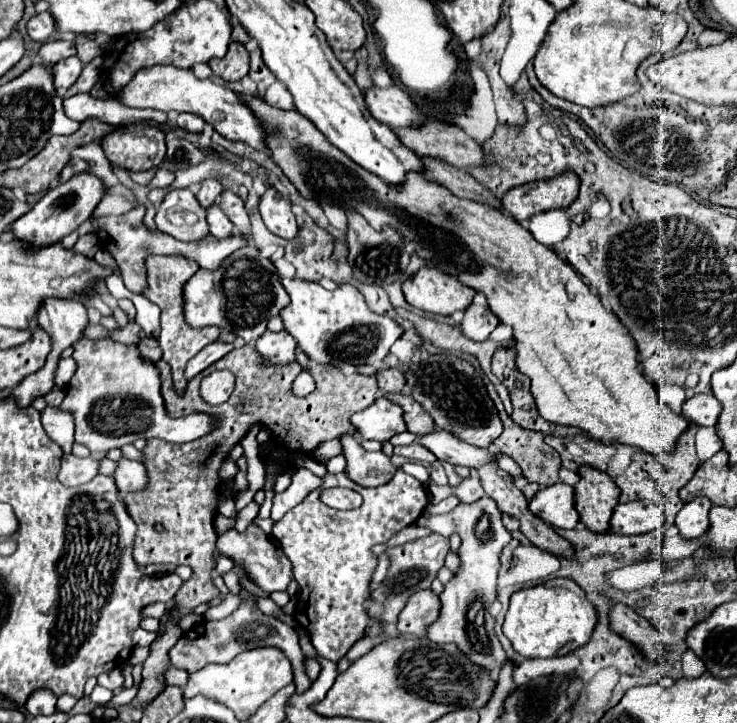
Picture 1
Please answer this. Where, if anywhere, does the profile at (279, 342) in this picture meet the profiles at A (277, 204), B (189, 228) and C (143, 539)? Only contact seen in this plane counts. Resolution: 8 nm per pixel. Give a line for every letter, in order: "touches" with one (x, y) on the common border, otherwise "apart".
A: apart
B: apart
C: touches (276, 366)

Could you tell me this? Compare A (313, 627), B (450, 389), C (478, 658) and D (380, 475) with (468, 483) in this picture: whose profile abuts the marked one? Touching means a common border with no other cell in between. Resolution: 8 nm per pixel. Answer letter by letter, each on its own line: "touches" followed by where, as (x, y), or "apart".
A: touches (429, 493)
B: apart
C: touches (473, 501)
D: apart

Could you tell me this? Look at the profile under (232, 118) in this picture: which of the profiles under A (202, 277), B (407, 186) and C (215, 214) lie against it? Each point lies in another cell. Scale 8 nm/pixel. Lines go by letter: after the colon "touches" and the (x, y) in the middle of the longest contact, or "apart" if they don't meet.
A: apart
B: touches (255, 117)
C: apart

